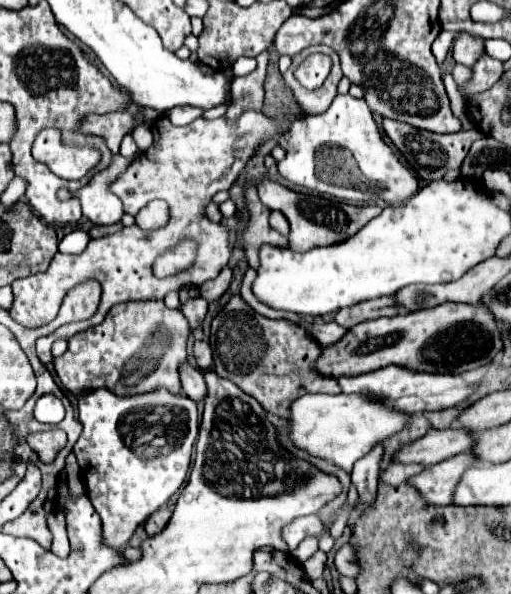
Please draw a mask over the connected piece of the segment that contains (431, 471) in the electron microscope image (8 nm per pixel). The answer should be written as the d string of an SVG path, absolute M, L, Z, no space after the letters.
M455 454L439 464L425 468L421 474L407 478L407 484L413 486L427 504L443 506L451 502L451 490L455 490L459 474L471 466L477 466L471 454Z

